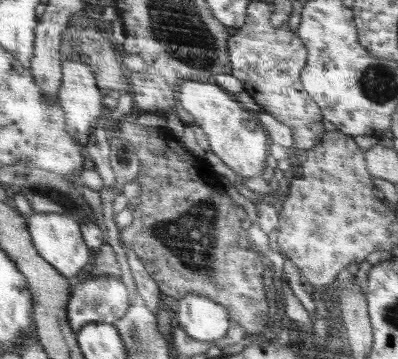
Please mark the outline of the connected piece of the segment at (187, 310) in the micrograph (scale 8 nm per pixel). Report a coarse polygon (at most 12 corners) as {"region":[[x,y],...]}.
{"region":[[196,293],[178,302],[175,325],[202,342],[230,330],[228,307]]}

